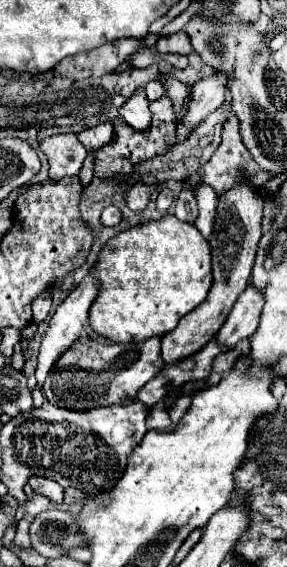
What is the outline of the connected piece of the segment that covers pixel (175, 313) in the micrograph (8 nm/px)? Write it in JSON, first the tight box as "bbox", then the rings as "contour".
{"bbox":[90,213,212,343],"contour":[[[166,213],[162,219],[158,219],[158,221],[146,221],[146,223],[142,223],[142,225],[130,227],[130,229],[118,233],[116,237],[112,237],[112,239],[102,247],[102,251],[100,251],[100,255],[98,255],[98,263],[96,263],[94,269],[96,269],[96,275],[98,275],[98,279],[100,279],[100,293],[98,293],[98,297],[96,297],[96,301],[92,303],[92,309],[90,309],[90,325],[92,325],[92,329],[94,329],[98,335],[110,337],[110,339],[116,341],[116,343],[130,343],[130,341],[132,341],[132,343],[142,343],[144,339],[160,337],[160,335],[172,331],[172,329],[176,327],[178,319],[184,317],[186,313],[194,311],[194,309],[206,299],[206,295],[208,295],[208,291],[210,291],[210,287],[212,287],[212,251],[210,251],[210,247],[208,247],[208,241],[200,235],[200,231],[196,231],[196,227],[194,227],[192,223],[182,223],[182,221],[178,221],[174,215],[168,215],[168,213]]]}

